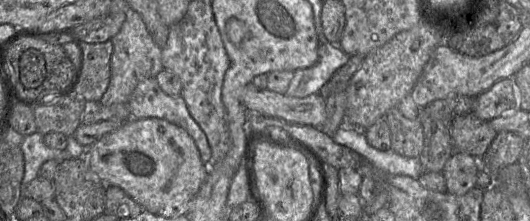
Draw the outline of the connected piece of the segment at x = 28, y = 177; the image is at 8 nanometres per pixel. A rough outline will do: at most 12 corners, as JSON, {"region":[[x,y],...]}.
{"region":[[35,132],[23,138],[23,186],[39,174],[40,167],[55,159],[44,135]]}

